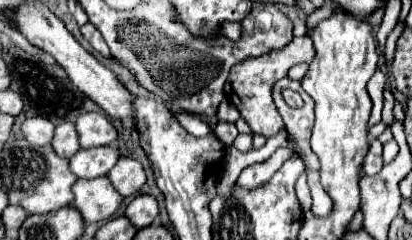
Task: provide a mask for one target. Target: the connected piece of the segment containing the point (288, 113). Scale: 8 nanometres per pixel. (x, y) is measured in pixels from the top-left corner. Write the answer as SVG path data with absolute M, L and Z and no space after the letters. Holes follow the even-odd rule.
M285 77L285 79L281 79L281 81L275 83L273 97L275 97L275 105L277 105L277 109L279 109L279 113L281 113L283 121L285 121L285 129L289 131L289 135L291 135L293 139L297 139L299 147L305 151L305 163L307 163L311 169L317 171L317 169L319 169L319 159L317 159L317 155L315 155L315 153L311 151L311 147L309 147L311 129L313 129L313 119L315 119L315 115L313 115L313 105L315 105L313 99L303 91L303 87L301 87L299 81L291 81L289 77ZM283 89L293 89L293 91L297 91L297 93L303 97L305 105L303 105L301 109L285 107L285 101L283 101L283 97L281 97L281 91L283 91Z

